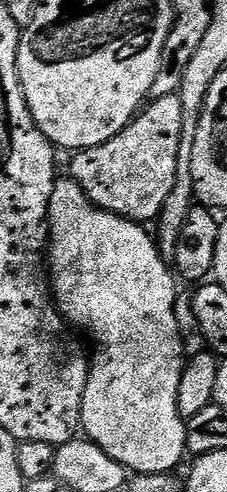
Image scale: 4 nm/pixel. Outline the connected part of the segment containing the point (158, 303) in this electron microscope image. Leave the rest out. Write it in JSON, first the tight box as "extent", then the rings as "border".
{"extent":[47,177,189,475],"border":[[[61,177],[54,183],[49,202],[47,248],[51,290],[57,310],[70,324],[78,323],[83,330],[89,331],[97,346],[97,352],[91,355],[81,410],[84,434],[130,472],[168,475],[176,472],[189,445],[187,423],[181,417],[177,400],[187,354],[181,340],[181,327],[177,324],[178,280],[158,250],[154,236],[149,236],[145,230],[134,220],[122,219],[120,215],[96,207],[73,178]]]}

